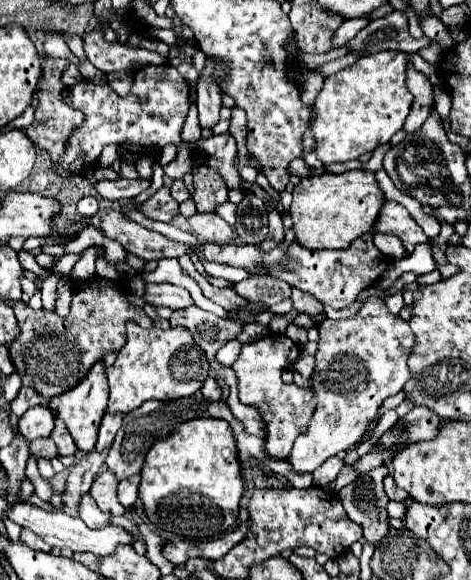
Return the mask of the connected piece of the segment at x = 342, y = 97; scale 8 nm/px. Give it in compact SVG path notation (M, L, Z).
M385 50L365 56L355 66L327 76L323 90L315 100L315 120L311 124L315 138L313 152L323 164L347 162L365 152L373 152L403 128L413 102L413 96L405 86L407 58L405 52Z

